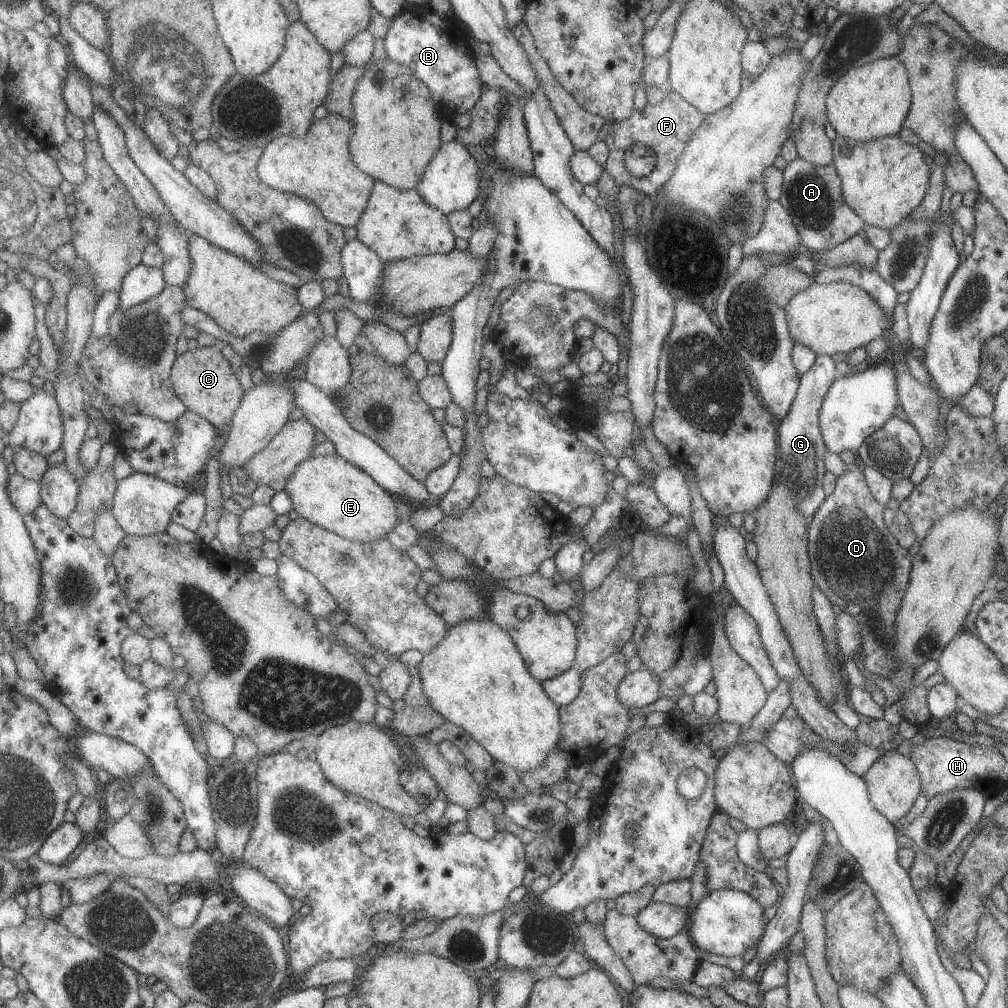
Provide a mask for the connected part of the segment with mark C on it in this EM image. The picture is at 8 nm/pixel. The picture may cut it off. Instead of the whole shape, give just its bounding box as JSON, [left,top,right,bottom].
[172,343,246,429]

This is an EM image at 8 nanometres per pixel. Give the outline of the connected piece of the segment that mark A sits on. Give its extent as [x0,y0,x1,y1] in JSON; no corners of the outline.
[778,156,864,251]

